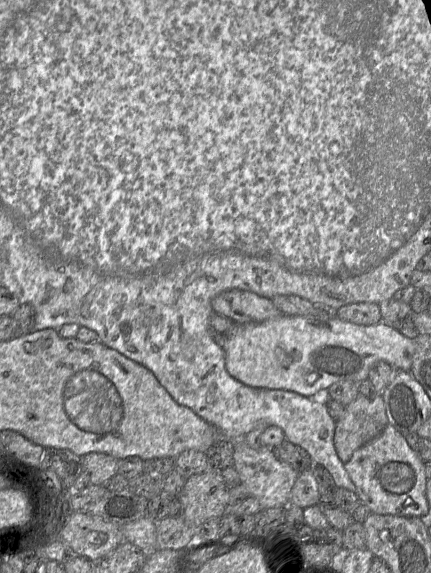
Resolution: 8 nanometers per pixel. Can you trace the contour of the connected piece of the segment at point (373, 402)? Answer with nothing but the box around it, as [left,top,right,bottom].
[334,394,388,464]

